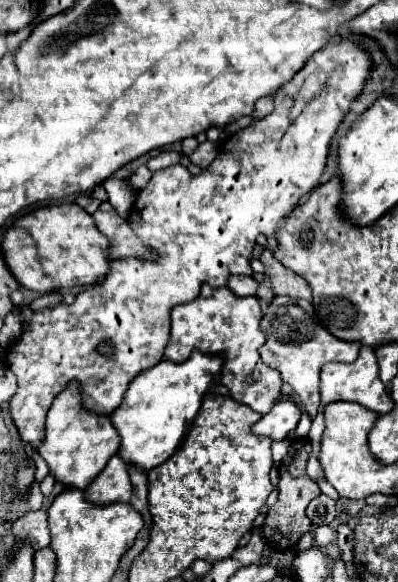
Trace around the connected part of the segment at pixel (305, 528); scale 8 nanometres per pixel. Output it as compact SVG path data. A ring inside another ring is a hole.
M296 438L290 442L290 450L286 460L280 466L280 482L278 482L278 502L268 510L266 522L262 526L262 534L266 538L266 544L274 550L288 550L298 544L302 534L310 532L310 520L306 516L306 508L312 498L320 496L320 488L316 482L312 482L306 474L306 460L310 454L310 440L308 438Z

